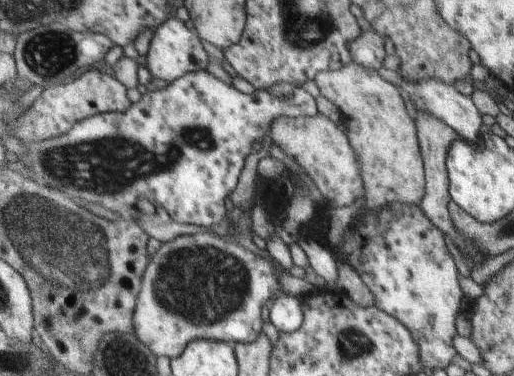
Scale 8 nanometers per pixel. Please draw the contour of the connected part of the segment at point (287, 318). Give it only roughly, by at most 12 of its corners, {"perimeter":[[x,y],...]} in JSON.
{"perimeter":[[278,293],[266,319],[277,331],[290,333],[302,323],[295,297]]}

